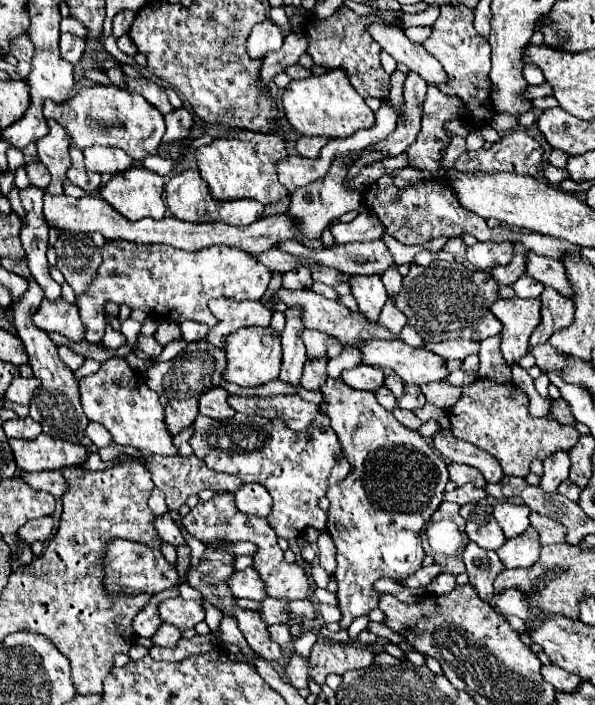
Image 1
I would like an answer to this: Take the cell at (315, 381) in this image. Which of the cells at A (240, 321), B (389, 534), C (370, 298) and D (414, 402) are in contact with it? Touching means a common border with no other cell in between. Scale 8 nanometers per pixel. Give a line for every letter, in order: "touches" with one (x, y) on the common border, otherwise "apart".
A: apart
B: touches (323, 382)
C: apart
D: apart

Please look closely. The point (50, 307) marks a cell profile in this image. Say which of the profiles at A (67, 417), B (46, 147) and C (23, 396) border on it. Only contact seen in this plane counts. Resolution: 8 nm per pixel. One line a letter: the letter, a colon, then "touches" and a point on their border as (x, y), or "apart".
A: touches (34, 322)
B: apart
C: apart

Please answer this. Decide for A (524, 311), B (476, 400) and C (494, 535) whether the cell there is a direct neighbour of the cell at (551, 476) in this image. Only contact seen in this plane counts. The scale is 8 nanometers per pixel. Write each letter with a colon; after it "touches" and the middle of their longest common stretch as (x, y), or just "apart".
A: apart
B: touches (555, 453)
C: apart

